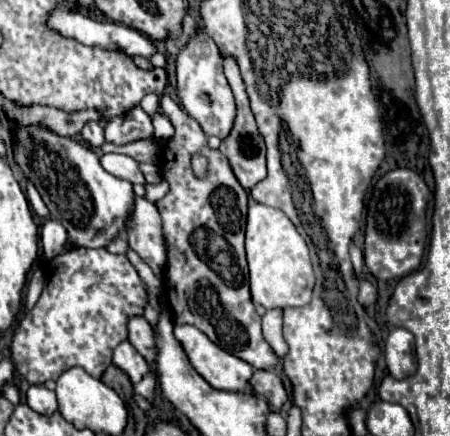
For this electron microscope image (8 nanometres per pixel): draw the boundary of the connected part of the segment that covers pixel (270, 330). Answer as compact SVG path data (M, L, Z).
M270 309L264 313L262 331L264 331L264 339L274 349L274 353L278 357L284 357L288 351L288 345L282 337L282 311L280 309Z

